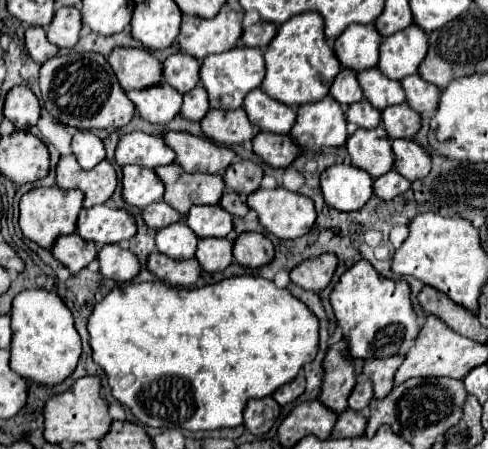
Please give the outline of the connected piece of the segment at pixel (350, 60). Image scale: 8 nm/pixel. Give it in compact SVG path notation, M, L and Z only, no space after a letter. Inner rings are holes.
M351 24L333 44L333 50L345 68L363 72L375 68L379 62L379 42L381 34L375 26Z

